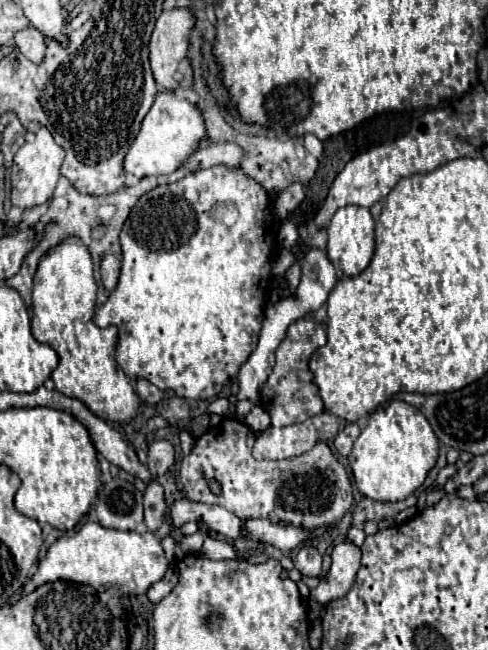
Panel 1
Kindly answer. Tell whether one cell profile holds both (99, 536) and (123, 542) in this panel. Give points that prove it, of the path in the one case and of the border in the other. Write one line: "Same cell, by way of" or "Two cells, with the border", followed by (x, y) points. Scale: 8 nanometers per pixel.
Same cell, by way of (111, 538)

